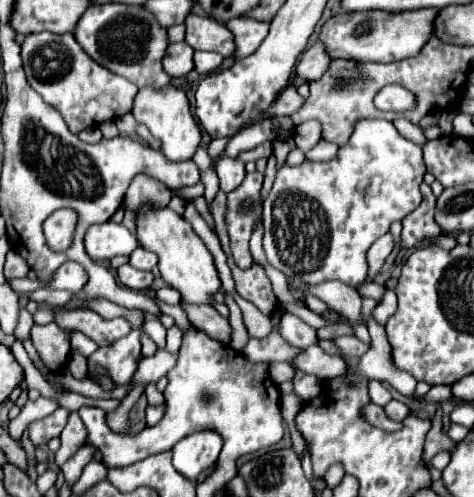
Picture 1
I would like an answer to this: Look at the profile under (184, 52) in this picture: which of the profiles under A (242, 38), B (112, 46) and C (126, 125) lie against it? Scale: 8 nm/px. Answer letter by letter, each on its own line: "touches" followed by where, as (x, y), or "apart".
A: apart
B: touches (162, 64)
C: apart

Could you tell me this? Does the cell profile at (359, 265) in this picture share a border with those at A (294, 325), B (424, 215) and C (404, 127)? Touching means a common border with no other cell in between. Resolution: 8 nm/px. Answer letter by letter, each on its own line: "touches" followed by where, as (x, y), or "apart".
A: apart
B: touches (417, 205)
C: touches (405, 136)

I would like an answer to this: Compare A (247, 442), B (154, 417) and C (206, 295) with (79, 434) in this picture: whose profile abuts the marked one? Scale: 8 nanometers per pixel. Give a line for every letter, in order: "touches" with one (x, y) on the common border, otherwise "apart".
A: touches (84, 425)
B: apart
C: apart

